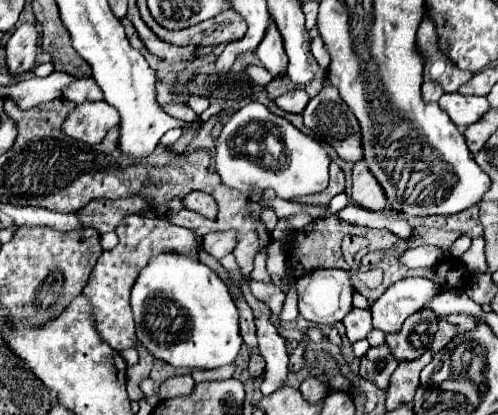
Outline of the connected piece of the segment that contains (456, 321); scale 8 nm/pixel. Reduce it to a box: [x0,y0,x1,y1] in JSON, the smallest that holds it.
[438,314,478,334]

